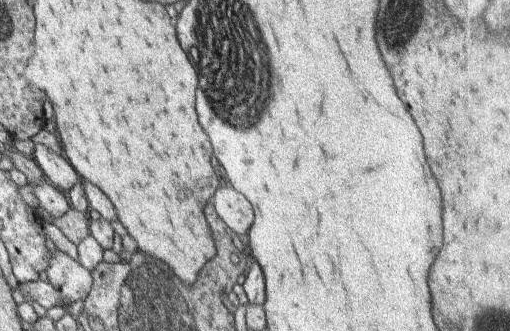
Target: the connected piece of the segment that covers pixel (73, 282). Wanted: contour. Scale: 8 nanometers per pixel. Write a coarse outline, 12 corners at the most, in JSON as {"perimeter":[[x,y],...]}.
{"perimeter":[[56,249],[45,269],[68,302],[83,301],[93,287],[91,271]]}

